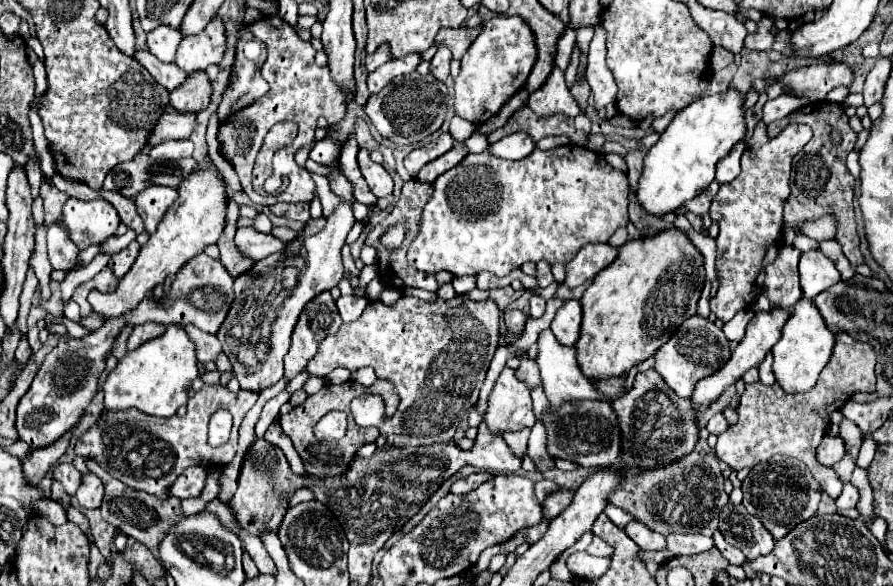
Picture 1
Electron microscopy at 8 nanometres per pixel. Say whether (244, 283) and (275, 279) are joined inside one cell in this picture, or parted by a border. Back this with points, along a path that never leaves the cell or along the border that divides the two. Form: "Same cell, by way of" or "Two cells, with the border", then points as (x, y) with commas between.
Same cell, by way of (259, 282)

